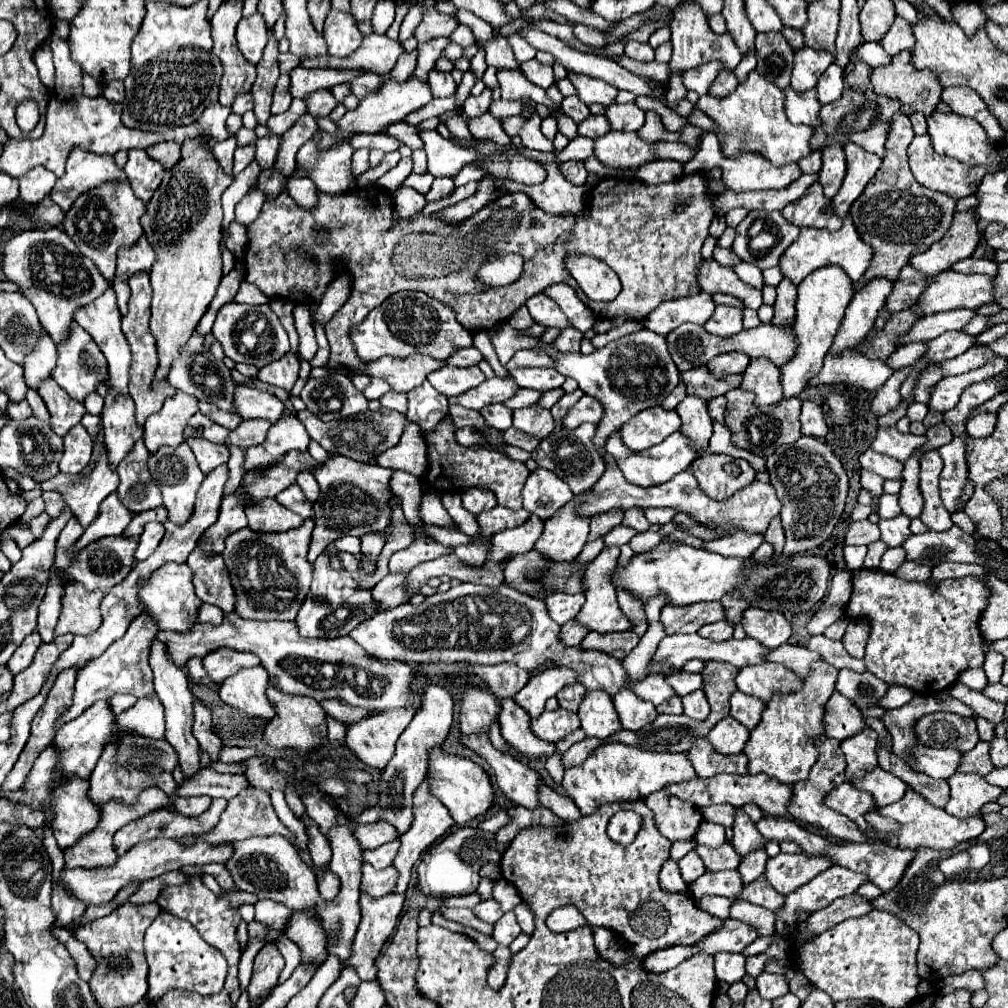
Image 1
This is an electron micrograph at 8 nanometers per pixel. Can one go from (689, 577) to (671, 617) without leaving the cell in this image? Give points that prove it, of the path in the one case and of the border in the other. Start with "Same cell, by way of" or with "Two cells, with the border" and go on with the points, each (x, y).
Two cells, with the border (666, 605), (671, 605), (674, 607), (685, 607), (689, 606), (689, 604), (696, 604), (697, 602), (713, 600), (722, 601)

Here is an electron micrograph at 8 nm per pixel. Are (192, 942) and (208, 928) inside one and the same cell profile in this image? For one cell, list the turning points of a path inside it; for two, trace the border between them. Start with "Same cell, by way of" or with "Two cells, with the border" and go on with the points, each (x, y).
Two cells, with the border (162, 911), (190, 922), (207, 944), (214, 946), (225, 956), (228, 962), (228, 974), (224, 989)

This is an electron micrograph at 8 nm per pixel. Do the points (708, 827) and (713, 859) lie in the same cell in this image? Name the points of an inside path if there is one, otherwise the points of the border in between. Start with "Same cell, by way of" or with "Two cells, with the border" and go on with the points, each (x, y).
Two cells, with the border (698, 845), (702, 844), (703, 846), (712, 849), (717, 849), (720, 847), (724, 847), (727, 841)

